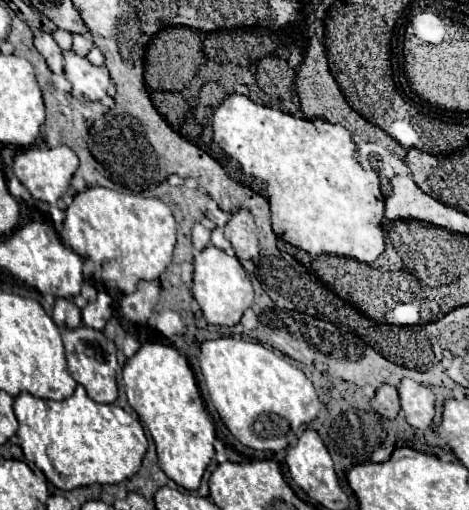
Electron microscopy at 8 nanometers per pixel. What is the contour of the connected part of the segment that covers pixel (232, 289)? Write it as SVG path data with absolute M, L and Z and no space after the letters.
M208 245L194 257L192 293L200 305L206 321L212 325L220 325L220 327L236 325L242 319L244 311L248 307L252 307L252 303L254 303L252 283L244 271L244 267L240 265L240 261L232 255L226 255L222 249L218 249L214 245Z

